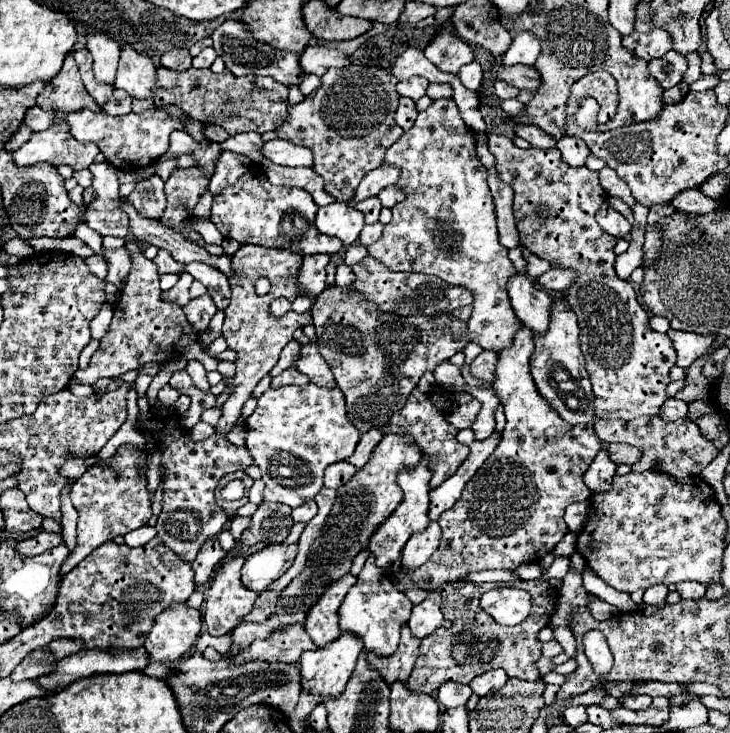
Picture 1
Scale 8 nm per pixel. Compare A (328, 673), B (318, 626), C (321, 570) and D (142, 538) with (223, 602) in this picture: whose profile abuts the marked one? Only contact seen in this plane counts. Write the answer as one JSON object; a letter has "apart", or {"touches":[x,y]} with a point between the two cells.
{"A":"apart","B":"apart","C":{"touches":[236,626]},"D":"apart"}

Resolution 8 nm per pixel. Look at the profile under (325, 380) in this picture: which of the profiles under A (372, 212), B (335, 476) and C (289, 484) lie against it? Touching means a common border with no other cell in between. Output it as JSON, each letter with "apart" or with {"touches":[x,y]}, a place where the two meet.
{"A":"apart","B":"apart","C":{"touches":[322,387]}}

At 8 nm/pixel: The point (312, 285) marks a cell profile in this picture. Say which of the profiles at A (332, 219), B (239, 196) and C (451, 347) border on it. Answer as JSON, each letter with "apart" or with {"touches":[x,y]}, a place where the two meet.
{"A":"apart","B":{"touches":[316,253]},"C":{"touches":[319,292]}}

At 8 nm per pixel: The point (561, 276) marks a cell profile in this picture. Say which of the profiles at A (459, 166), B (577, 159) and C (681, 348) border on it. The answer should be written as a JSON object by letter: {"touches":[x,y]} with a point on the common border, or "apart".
{"A":"apart","B":"apart","C":"apart"}

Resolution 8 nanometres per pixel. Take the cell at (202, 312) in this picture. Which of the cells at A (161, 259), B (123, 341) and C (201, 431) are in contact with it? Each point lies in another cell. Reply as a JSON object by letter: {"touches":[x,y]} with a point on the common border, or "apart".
{"A":"apart","B":{"touches":[189,321]},"C":"apart"}

